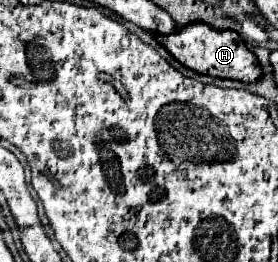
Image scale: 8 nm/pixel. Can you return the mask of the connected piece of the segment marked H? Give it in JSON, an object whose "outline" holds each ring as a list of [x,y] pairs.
{"outline":[[[196,21],[188,23],[184,27],[178,27],[178,33],[172,33],[170,37],[154,35],[160,45],[164,45],[170,55],[180,61],[184,67],[202,73],[202,75],[212,75],[212,77],[224,77],[224,79],[238,79],[238,81],[256,81],[260,79],[262,71],[258,67],[256,57],[252,51],[244,45],[240,35],[236,31],[222,31],[214,29],[208,23]]]}

